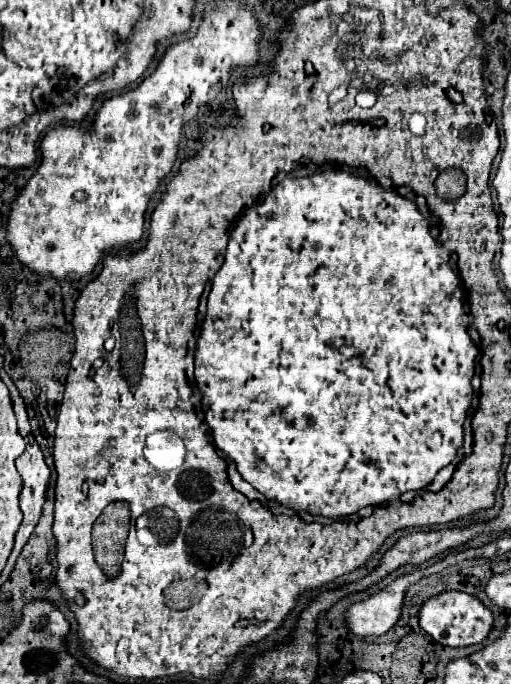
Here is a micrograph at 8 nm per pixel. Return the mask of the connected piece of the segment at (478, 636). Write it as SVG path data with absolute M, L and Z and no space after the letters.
M443 592L437 598L431 598L423 604L421 608L421 618L419 618L419 626L433 636L435 642L443 644L443 646L451 646L451 648L459 648L459 646L473 646L483 642L491 628L493 628L493 612L489 608L485 608L481 604L481 600L477 600L471 594L465 592Z

